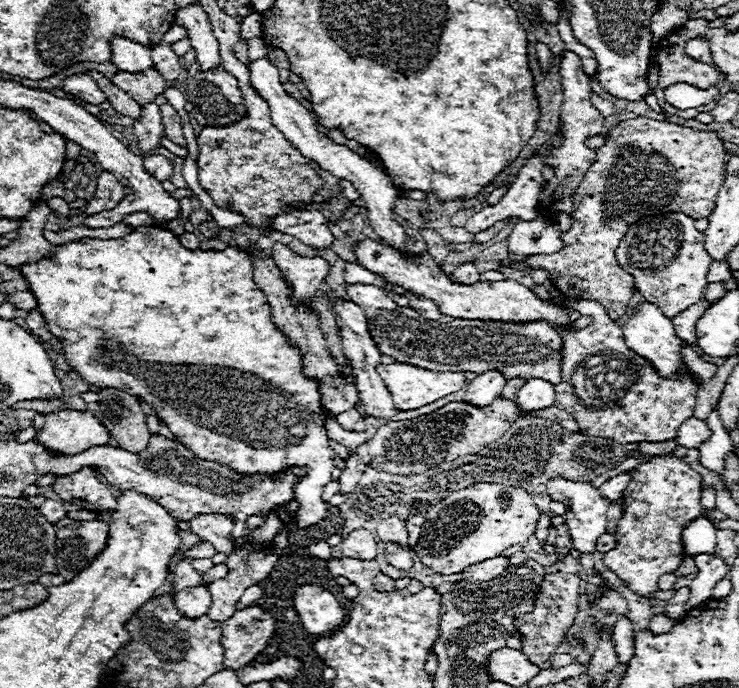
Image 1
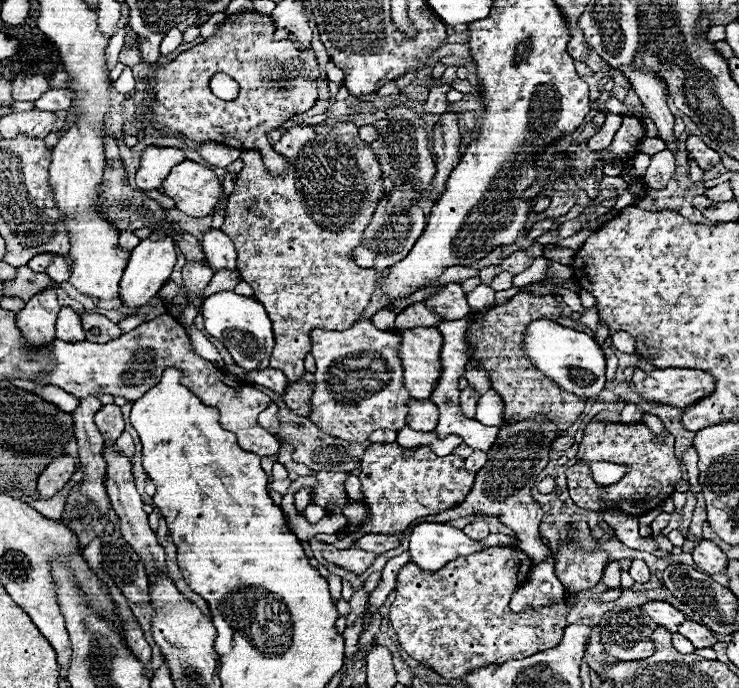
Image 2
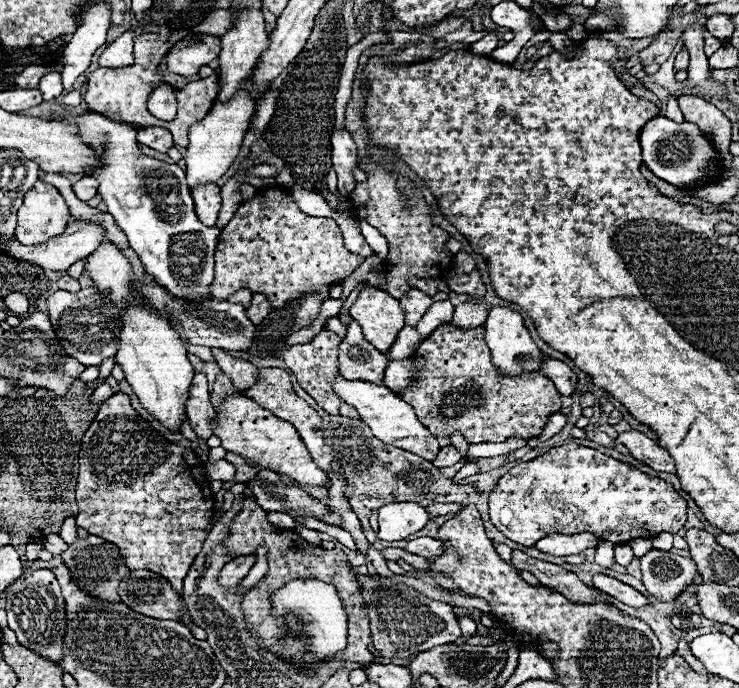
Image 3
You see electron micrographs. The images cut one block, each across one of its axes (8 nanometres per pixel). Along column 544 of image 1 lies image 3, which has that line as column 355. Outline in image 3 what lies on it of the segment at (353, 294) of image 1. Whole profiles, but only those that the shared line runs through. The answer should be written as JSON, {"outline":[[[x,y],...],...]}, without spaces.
{"outline":[[[356,322],[346,328],[346,336],[340,342],[340,374],[350,380],[366,380],[372,384],[384,382],[384,370],[388,356],[378,352],[370,342],[364,340],[362,330]]]}

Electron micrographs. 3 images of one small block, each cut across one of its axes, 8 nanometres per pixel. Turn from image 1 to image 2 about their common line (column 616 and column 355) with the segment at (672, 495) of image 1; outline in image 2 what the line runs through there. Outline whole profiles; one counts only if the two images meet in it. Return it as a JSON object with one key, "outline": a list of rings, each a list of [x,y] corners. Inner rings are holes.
{"outline":[[[396,442],[392,444],[374,444],[362,454],[362,504],[368,510],[366,522],[356,530],[350,524],[338,530],[338,538],[352,534],[352,538],[362,538],[364,534],[400,534],[404,532],[414,518],[422,518],[426,514],[436,514],[438,510],[446,510],[456,506],[466,498],[466,494],[474,486],[476,472],[468,472],[464,468],[464,458],[458,454],[436,456],[428,446],[412,448],[412,456],[404,458],[404,448]],[[324,544],[322,556],[328,562],[332,562],[332,564],[336,564],[336,566],[340,566],[344,570],[350,570],[352,574],[360,576],[362,572],[366,572],[374,564],[374,560],[376,560],[378,554],[366,552],[366,550],[358,548],[356,544],[352,544],[352,548],[346,548],[346,550],[336,548],[334,544]]]}

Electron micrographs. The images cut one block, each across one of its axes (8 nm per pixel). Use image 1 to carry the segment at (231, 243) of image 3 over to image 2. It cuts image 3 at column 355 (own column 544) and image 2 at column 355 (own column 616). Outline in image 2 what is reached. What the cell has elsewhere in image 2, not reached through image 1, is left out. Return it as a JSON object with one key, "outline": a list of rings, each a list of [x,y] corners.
{"outline":[[[352,122],[292,126],[274,144],[274,150],[290,164],[280,176],[268,172],[256,150],[244,150],[240,156],[244,168],[236,176],[234,192],[228,198],[228,214],[222,232],[230,236],[238,250],[240,278],[254,288],[254,298],[266,308],[272,320],[276,346],[272,350],[270,368],[282,370],[288,382],[298,382],[304,374],[304,358],[312,348],[310,332],[314,328],[340,332],[352,326],[368,306],[380,278],[380,272],[360,268],[350,258],[350,250],[362,242],[362,232],[370,224],[384,194],[378,156],[368,142],[360,140],[358,130],[360,128]]]}

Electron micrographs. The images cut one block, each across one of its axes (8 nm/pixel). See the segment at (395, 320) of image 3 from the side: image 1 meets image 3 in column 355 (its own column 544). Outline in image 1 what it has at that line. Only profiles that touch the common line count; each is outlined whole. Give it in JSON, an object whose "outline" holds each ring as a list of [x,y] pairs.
{"outline":[[[360,240],[352,246],[356,262],[366,268],[368,272],[386,278],[384,292],[392,292],[396,286],[428,298],[436,304],[436,308],[452,318],[464,320],[502,320],[502,322],[530,322],[530,320],[546,320],[554,322],[556,330],[564,330],[570,320],[566,316],[566,308],[542,302],[534,292],[514,280],[500,280],[500,282],[476,282],[476,284],[458,284],[442,272],[442,268],[434,262],[428,252],[422,254],[400,254],[400,250],[384,244],[382,240]]]}

